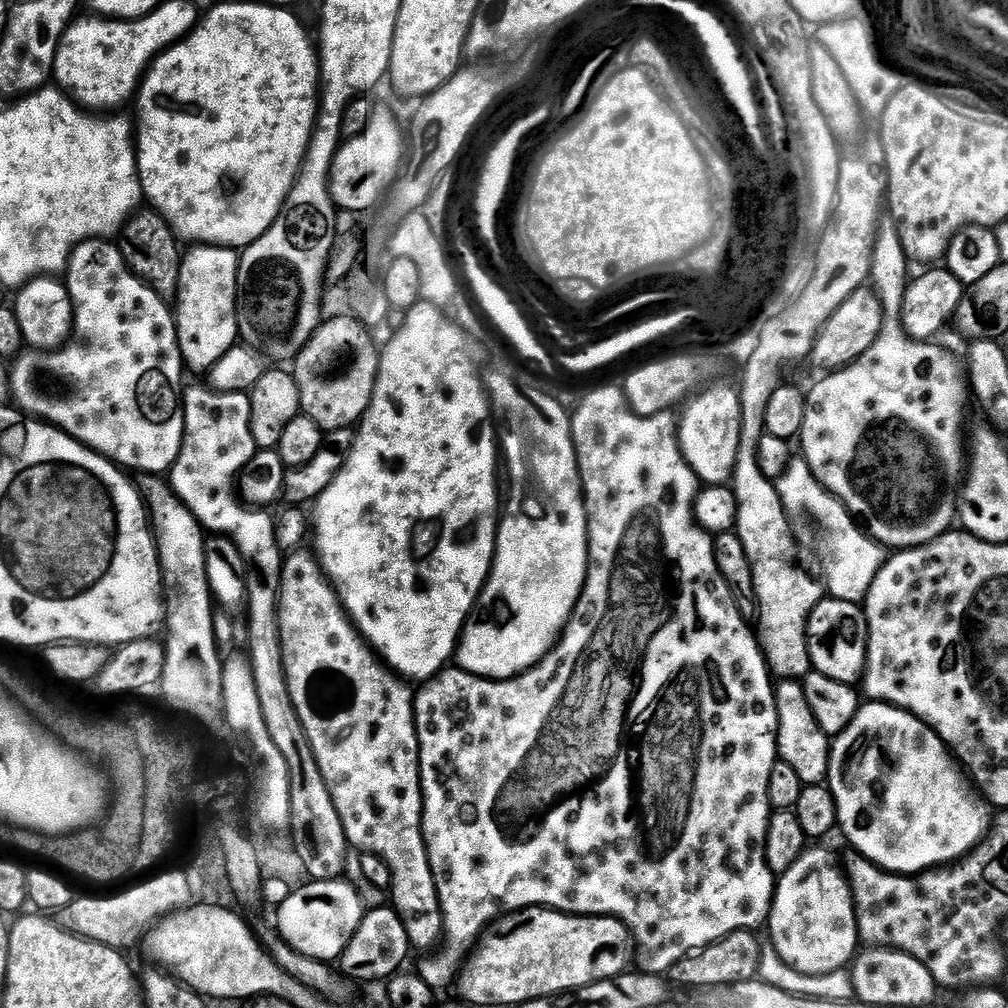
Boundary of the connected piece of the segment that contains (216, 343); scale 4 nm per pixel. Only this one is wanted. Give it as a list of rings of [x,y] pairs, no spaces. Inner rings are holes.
[[[211,242],[201,243],[199,246],[183,253],[179,263],[178,282],[180,282],[180,301],[175,301],[174,315],[176,329],[180,331],[180,350],[185,361],[196,368],[215,366],[224,355],[238,344],[236,335],[240,332],[240,320],[236,317],[236,291],[240,288],[240,272],[242,273],[242,256],[235,247],[221,246]]]

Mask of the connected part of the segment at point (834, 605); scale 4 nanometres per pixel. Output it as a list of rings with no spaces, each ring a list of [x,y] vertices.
[[[831,598],[821,600],[816,609],[808,615],[808,655],[812,658],[812,668],[815,671],[824,672],[827,676],[832,676],[836,680],[855,681],[855,676],[857,679],[863,673],[864,664],[868,661],[868,619],[863,607],[854,600],[834,600]]]

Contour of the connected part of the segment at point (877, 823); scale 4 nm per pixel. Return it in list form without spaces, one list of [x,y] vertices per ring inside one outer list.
[[[868,702],[832,740],[826,783],[836,799],[839,827],[844,827],[849,842],[866,859],[873,860],[886,872],[919,874],[951,865],[967,856],[993,827],[994,813],[988,809],[989,801],[970,780],[968,785],[967,779],[969,777],[932,725],[895,704]]]

